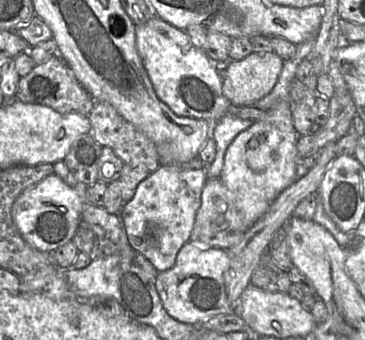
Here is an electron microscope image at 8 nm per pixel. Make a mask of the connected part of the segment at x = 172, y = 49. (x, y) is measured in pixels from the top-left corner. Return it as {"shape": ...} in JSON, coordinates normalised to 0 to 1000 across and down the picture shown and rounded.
{"shape":[[[430,47],[400,68],[373,74],[373,138],[427,279],[482,338],[597,356],[619,335],[633,306],[608,271],[608,221],[589,200],[595,179],[578,176],[562,150],[537,141],[504,88]]]}

